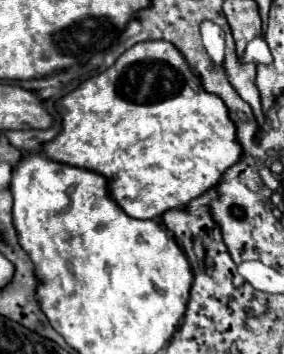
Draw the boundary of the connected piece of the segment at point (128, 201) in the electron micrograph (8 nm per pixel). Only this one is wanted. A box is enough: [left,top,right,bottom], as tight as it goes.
[42,40,242,218]

